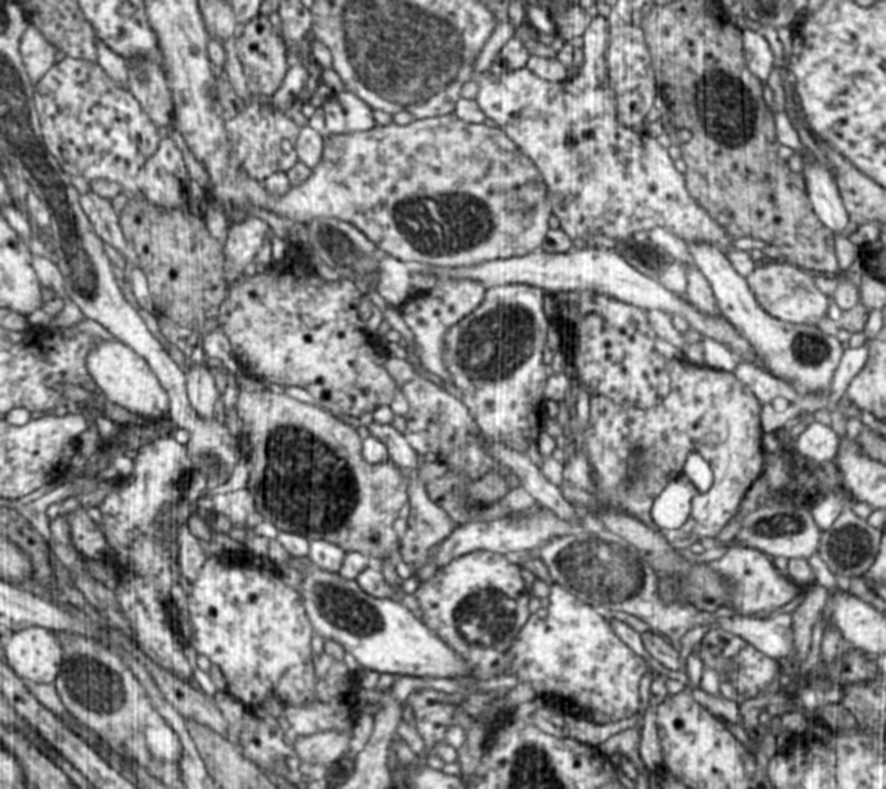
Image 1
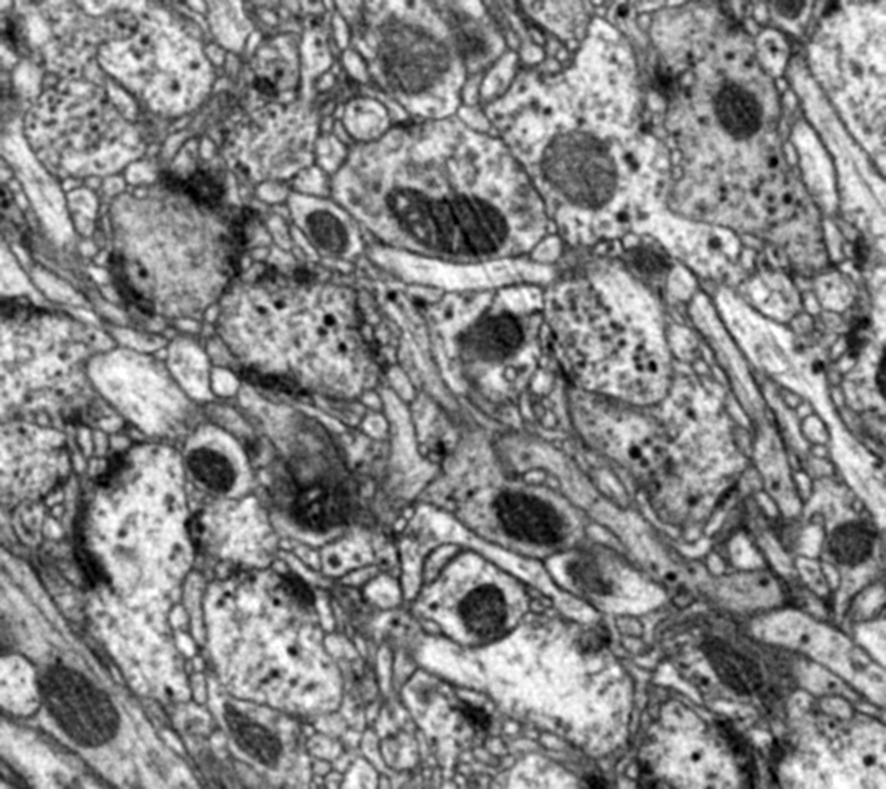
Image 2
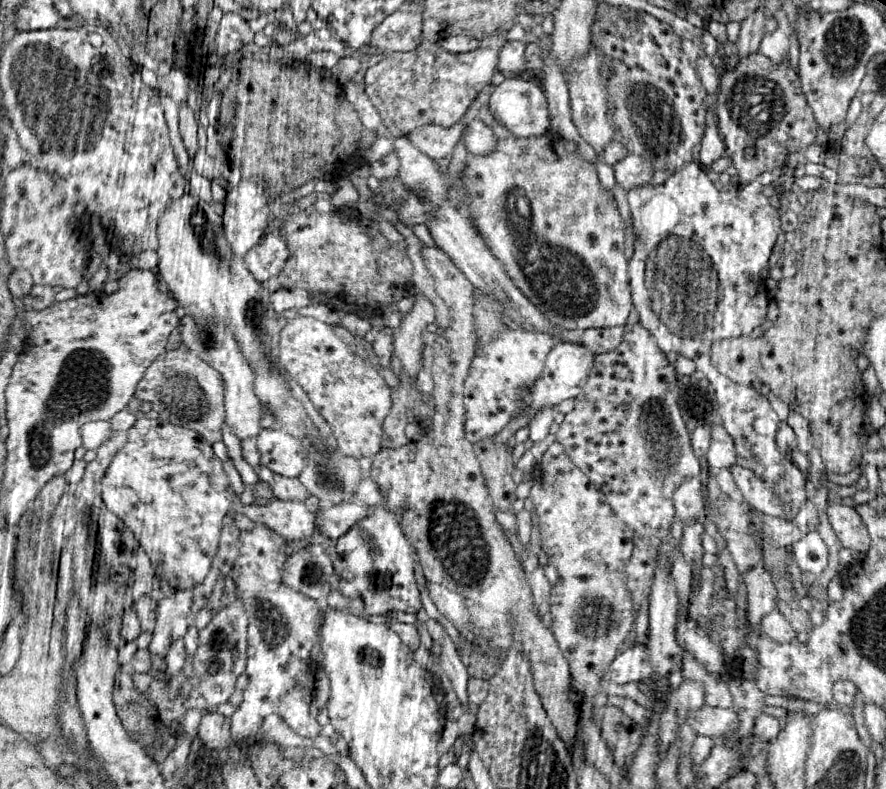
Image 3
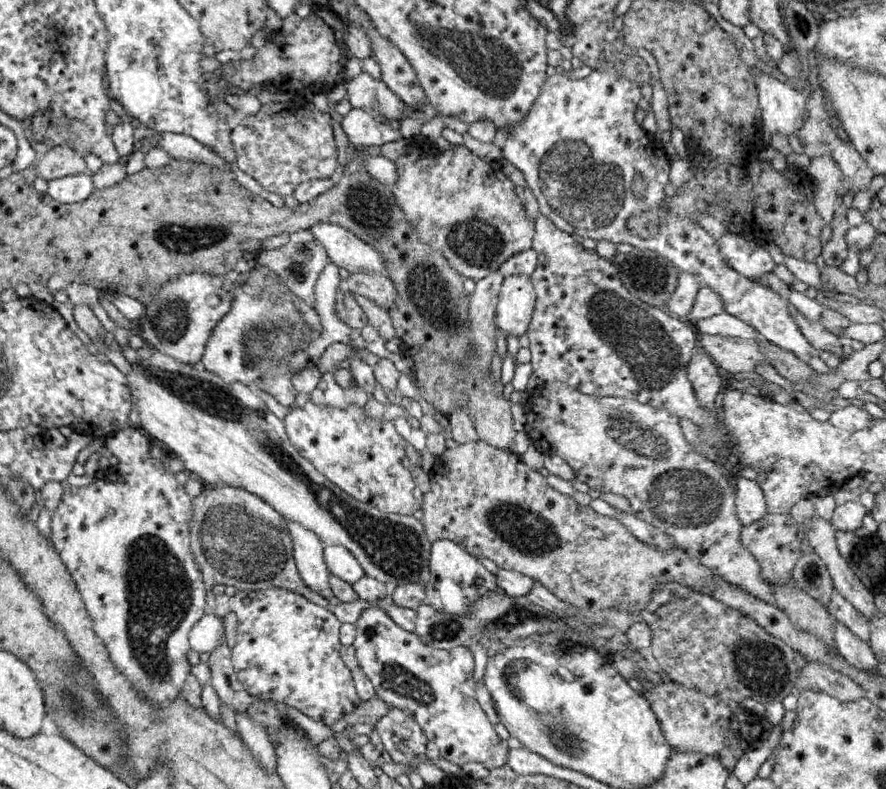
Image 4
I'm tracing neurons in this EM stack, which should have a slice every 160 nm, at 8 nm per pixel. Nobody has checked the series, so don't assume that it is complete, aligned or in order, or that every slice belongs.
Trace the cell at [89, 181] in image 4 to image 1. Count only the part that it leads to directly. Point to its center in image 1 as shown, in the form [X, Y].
[102, 214]

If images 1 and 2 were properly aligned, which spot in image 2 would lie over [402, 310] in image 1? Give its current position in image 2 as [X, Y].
[404, 308]

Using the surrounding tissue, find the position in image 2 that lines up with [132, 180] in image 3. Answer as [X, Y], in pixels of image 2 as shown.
[66, 380]

